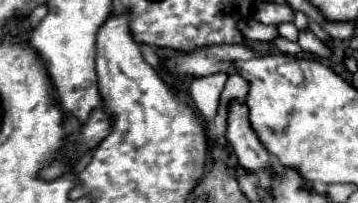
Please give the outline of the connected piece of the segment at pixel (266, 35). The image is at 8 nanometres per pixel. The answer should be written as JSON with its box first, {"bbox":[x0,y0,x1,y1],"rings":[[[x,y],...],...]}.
{"bbox":[237,19,279,43],"rings":[[[249,19],[249,23],[247,21],[239,21],[237,27],[243,33],[243,37],[251,39],[251,41],[269,41],[269,43],[275,43],[275,39],[279,37],[275,25],[265,25],[265,23],[259,23],[255,19]]]}

